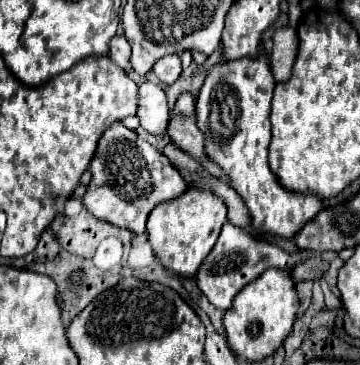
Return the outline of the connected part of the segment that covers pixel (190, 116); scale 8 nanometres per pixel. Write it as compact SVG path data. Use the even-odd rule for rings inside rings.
M184 92L178 96L176 106L170 110L170 120L166 126L166 136L170 142L180 148L184 154L192 156L196 162L202 164L204 170L208 170L214 178L222 180L226 186L230 186L230 180L226 180L226 174L218 164L214 164L206 152L204 152L204 140L200 128L196 126L196 98L190 92Z

